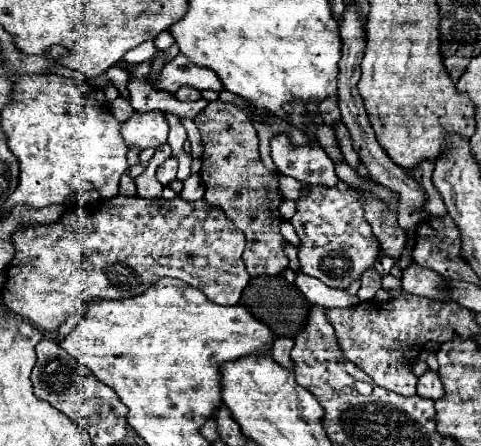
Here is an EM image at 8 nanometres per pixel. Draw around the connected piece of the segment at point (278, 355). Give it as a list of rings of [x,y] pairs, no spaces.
[[[277,338],[273,344],[273,352],[271,352],[273,360],[289,372],[293,372],[293,360],[289,358],[291,348],[293,348],[293,338]]]

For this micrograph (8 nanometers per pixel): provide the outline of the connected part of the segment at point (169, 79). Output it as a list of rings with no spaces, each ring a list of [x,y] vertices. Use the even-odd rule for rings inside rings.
[[[177,54],[171,62],[163,66],[157,80],[151,82],[151,78],[145,78],[149,84],[155,84],[155,88],[165,92],[177,92],[181,86],[193,86],[197,90],[215,90],[221,92],[223,84],[215,72],[209,72],[205,68],[197,68],[187,56]]]

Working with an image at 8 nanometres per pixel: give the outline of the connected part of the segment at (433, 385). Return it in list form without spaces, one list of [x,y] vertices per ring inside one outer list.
[[[427,370],[425,374],[421,374],[417,378],[417,394],[423,398],[431,398],[437,400],[443,396],[443,382],[439,378],[439,374],[435,370]]]

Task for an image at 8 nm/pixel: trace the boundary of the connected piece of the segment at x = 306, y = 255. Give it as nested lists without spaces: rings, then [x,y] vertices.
[[[343,180],[337,186],[305,186],[297,200],[297,212],[289,220],[299,236],[299,266],[305,274],[319,278],[331,288],[345,290],[351,282],[375,264],[379,258],[379,242],[371,232],[369,222],[363,218],[365,200]]]

